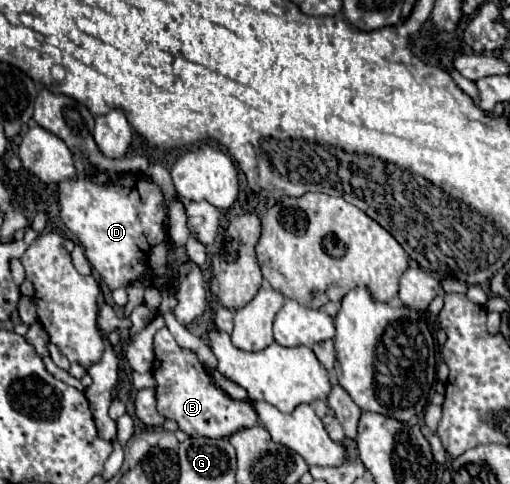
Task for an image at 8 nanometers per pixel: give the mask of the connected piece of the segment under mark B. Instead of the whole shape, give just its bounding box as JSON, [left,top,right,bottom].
[154,326,258,438]

